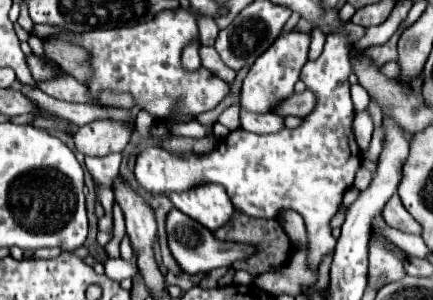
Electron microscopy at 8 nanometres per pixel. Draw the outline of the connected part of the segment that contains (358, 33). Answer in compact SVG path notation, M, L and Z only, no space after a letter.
M346 23L340 31L328 35L326 45L322 55L316 61L308 61L306 67L302 67L302 75L300 79L306 83L306 87L310 91L314 91L314 95L318 97L318 107L314 107L314 111L310 115L304 117L304 123L290 131L284 129L282 135L256 135L250 133L246 129L236 129L232 131L224 141L218 143L218 147L210 153L204 155L196 155L196 153L170 153L162 147L156 145L148 145L144 149L144 153L137 156L134 174L140 183L142 189L146 189L152 195L170 195L170 193L186 193L190 189L196 189L200 185L206 183L216 183L222 185L230 197L230 201L234 203L236 209L244 211L250 217L256 219L276 219L282 211L298 211L304 221L306 221L306 229L308 229L308 266L310 269L318 270L322 257L334 249L336 239L330 233L330 219L336 215L340 203L342 203L342 195L348 187L352 187L354 183L354 175L356 169L360 165L360 149L354 141L354 133L352 133L352 119L354 119L354 107L352 107L352 99L350 99L350 83L348 77L352 73L352 65L350 65L350 47L360 41L364 37L366 29L354 23Z

